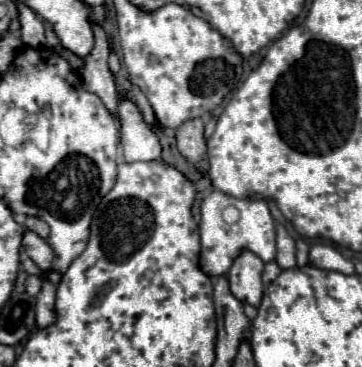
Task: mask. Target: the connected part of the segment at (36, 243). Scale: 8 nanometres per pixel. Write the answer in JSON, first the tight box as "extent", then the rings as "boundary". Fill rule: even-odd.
{"extent":[22,232,54,270],"boundary":[[[26,232],[24,240],[22,240],[22,248],[24,252],[42,268],[42,270],[50,270],[52,268],[52,260],[54,260],[54,250],[50,248],[50,244],[44,238],[38,238],[38,234],[34,232]]]}

